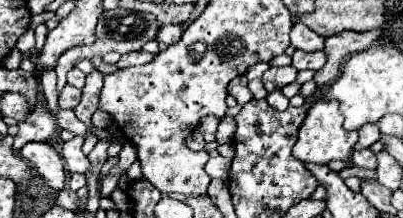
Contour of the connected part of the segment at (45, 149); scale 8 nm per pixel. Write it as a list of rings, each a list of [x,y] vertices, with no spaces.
[[[27,142],[21,152],[25,160],[33,162],[33,168],[37,174],[55,190],[63,190],[65,186],[65,172],[63,172],[63,160],[59,152],[49,142]]]

